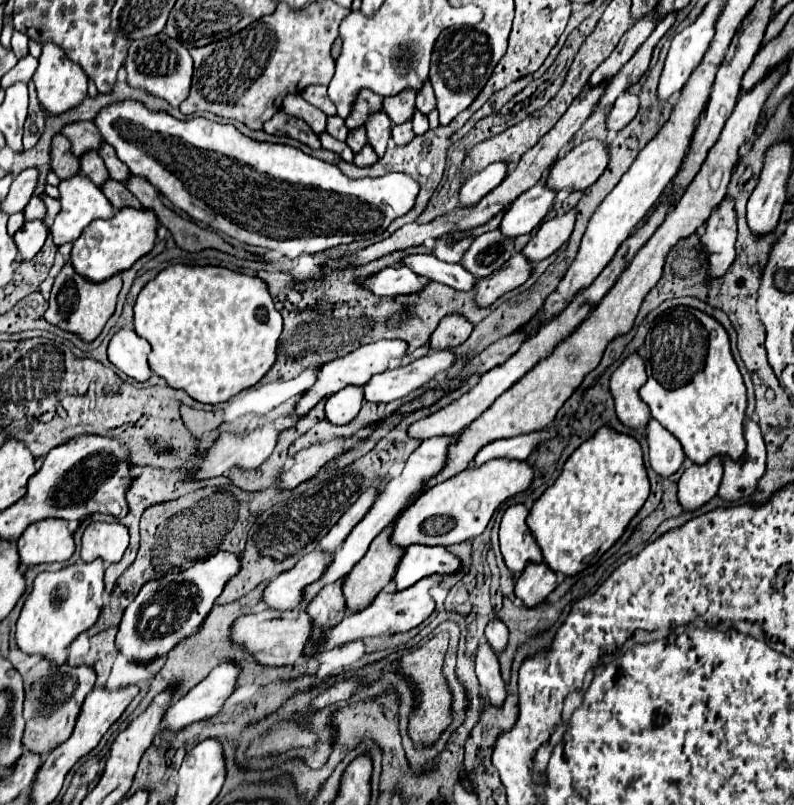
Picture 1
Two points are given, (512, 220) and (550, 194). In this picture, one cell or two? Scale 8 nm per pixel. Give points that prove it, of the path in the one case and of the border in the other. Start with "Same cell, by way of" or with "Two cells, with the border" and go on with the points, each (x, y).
Same cell, by way of (531, 206)

